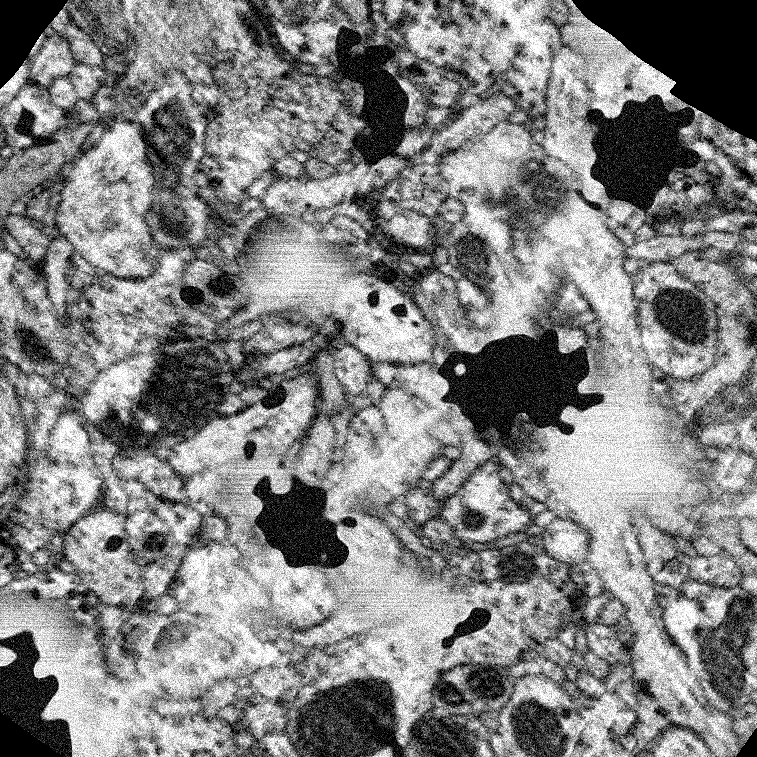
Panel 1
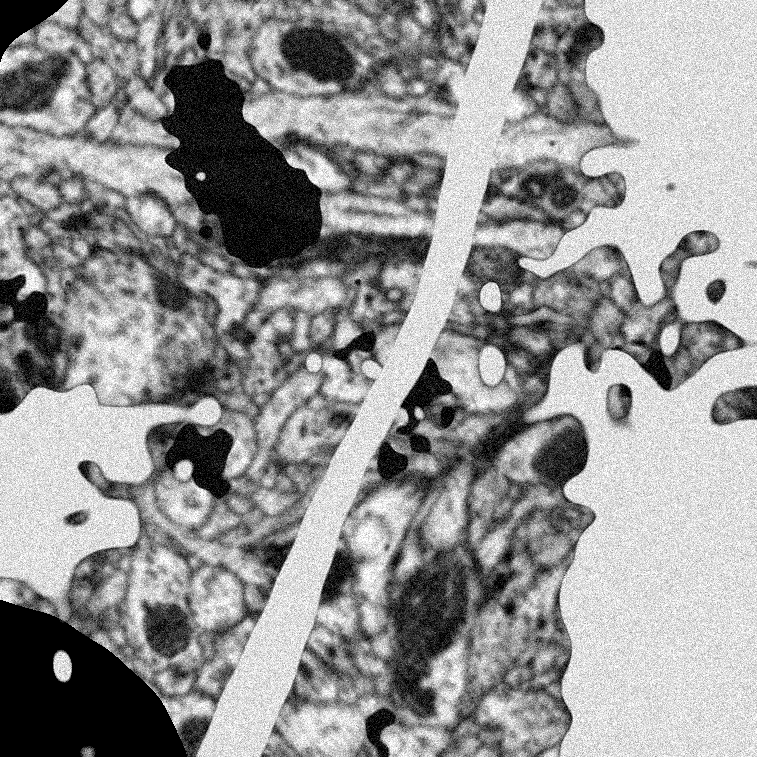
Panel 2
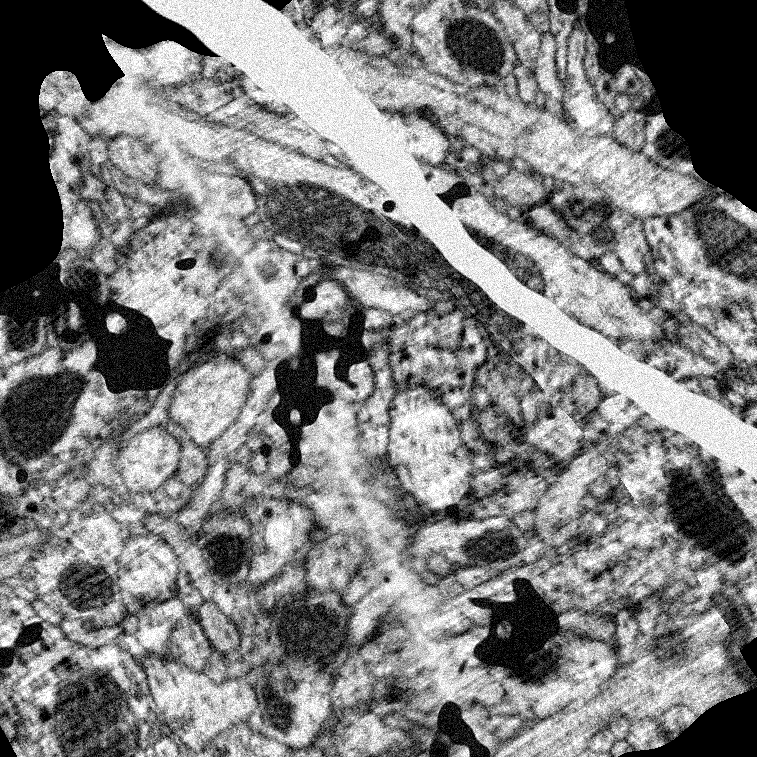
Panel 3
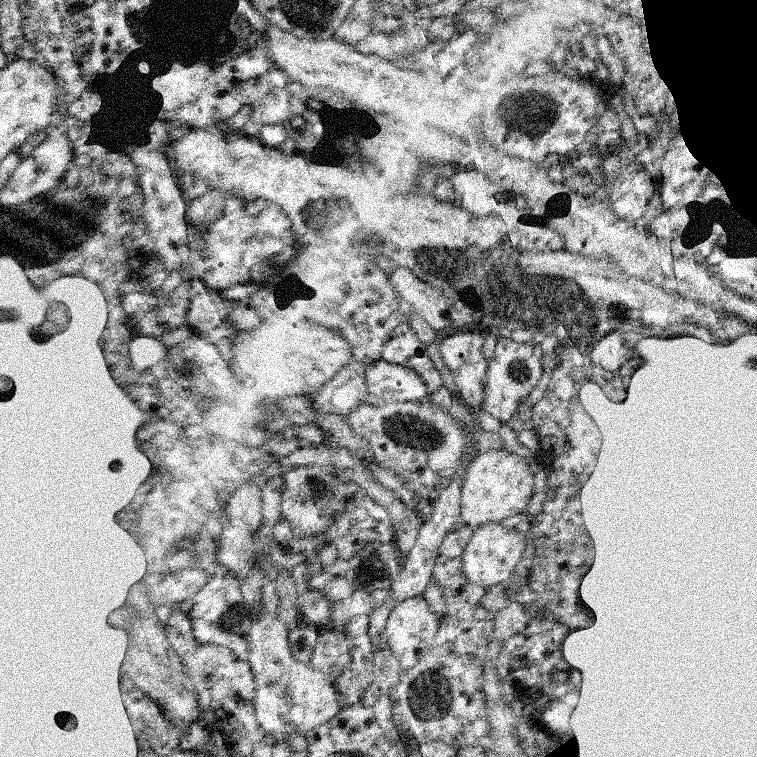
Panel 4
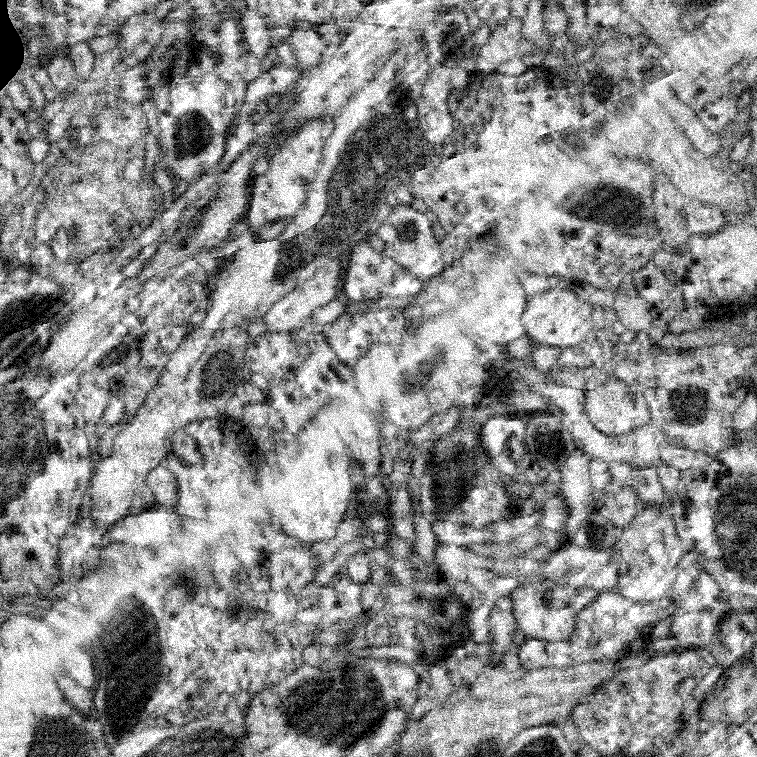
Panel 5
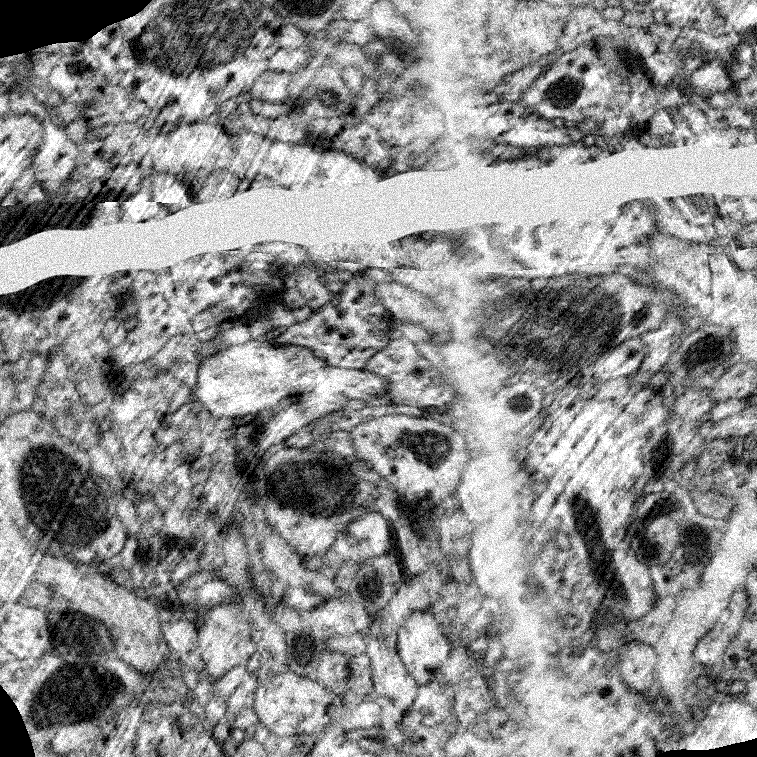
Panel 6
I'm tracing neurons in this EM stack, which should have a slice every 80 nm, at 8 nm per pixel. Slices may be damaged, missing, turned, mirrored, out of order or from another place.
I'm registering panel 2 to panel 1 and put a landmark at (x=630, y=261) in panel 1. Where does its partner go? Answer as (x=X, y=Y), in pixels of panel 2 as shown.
(x=403, y=97)

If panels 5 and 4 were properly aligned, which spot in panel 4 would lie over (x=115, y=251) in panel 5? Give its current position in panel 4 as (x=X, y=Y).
(x=405, y=39)

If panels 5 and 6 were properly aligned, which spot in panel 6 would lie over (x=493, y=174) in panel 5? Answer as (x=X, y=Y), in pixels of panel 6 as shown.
(x=588, y=465)

